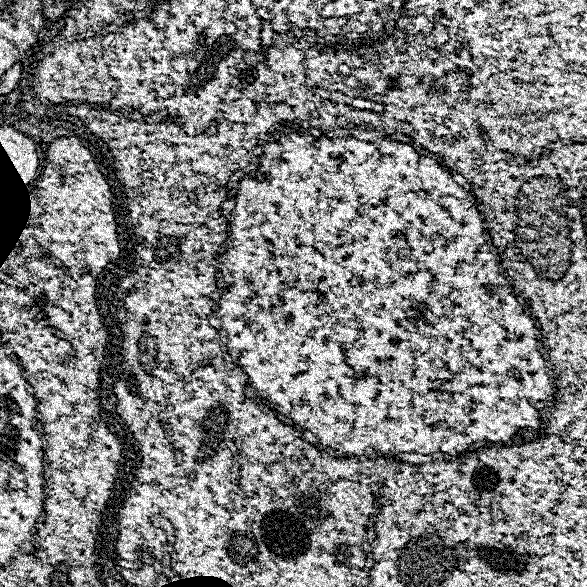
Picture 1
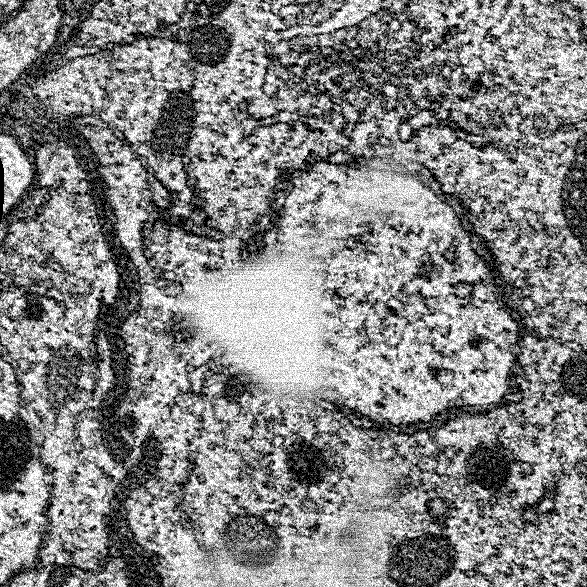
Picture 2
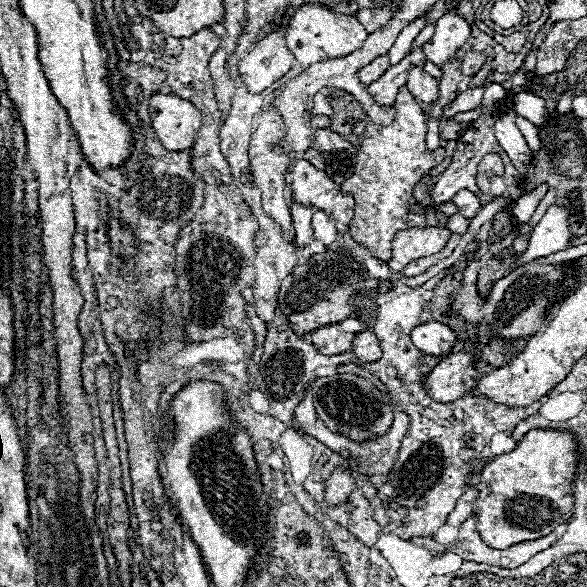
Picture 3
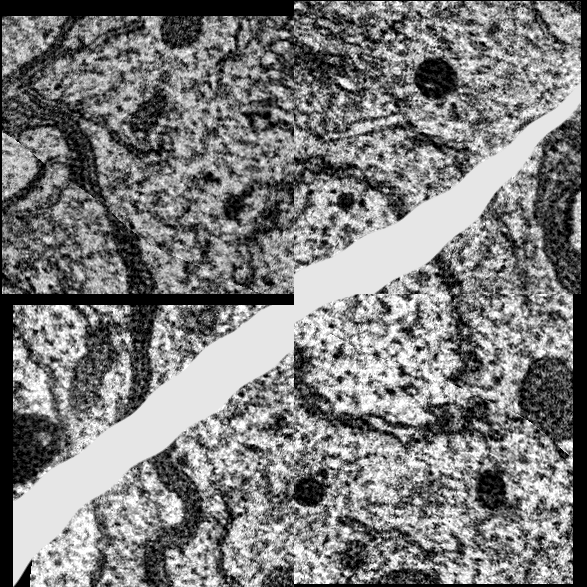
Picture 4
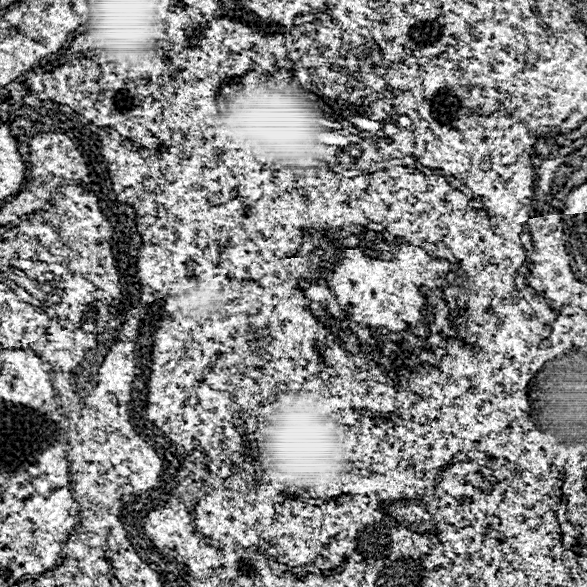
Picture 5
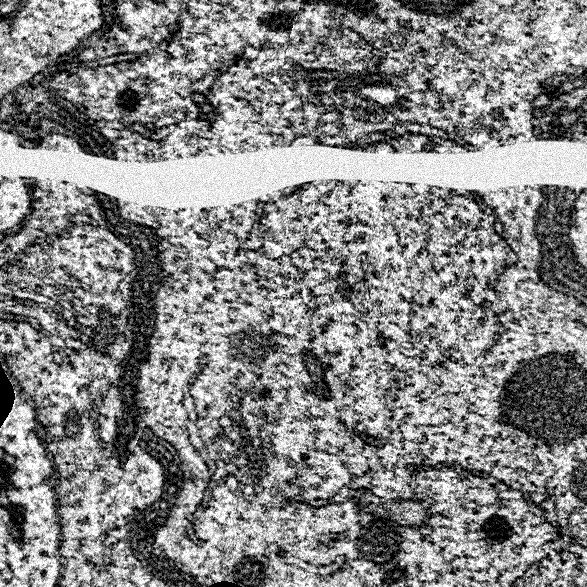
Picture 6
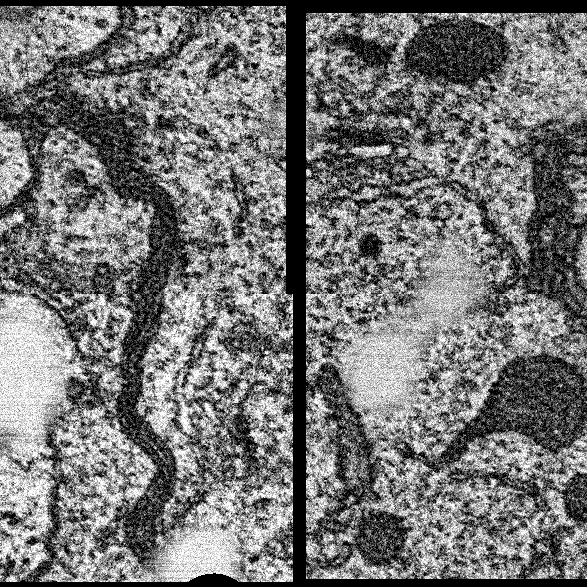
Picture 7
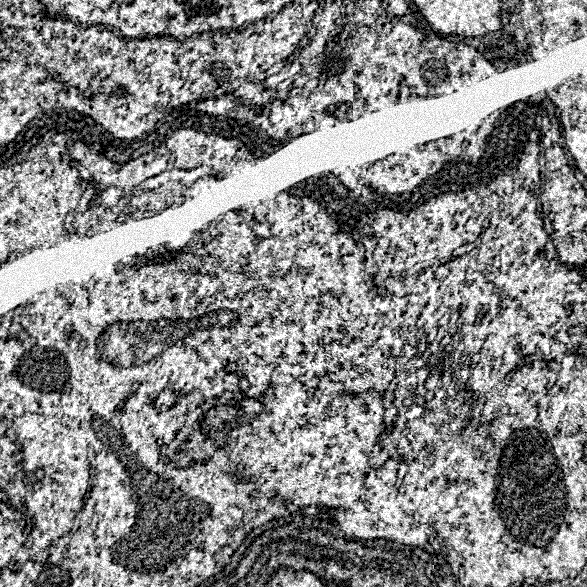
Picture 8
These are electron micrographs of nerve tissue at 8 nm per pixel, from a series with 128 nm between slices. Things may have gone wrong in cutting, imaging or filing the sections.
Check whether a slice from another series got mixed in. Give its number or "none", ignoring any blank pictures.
3

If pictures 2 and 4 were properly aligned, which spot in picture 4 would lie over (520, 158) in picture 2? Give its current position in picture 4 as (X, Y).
(483, 151)

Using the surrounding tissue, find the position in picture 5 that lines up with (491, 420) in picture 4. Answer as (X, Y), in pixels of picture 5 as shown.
(494, 395)

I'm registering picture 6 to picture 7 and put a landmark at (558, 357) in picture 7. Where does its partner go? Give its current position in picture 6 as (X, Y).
(552, 361)

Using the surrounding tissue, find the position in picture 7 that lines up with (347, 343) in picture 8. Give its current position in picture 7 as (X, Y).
(317, 261)

